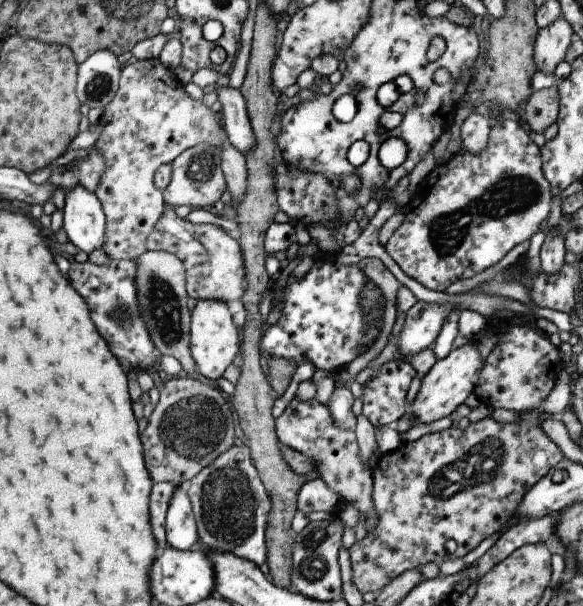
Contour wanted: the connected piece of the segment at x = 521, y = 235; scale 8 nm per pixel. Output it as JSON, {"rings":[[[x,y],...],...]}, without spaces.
{"rings":[[[516,121],[493,122],[486,149],[482,153],[459,152],[436,165],[426,185],[421,186],[404,206],[405,218],[391,234],[384,248],[399,268],[425,288],[445,292],[451,283],[471,278],[499,260],[514,246],[539,232],[543,220],[551,212],[552,196],[544,177],[540,147],[531,140],[529,132]]]}

